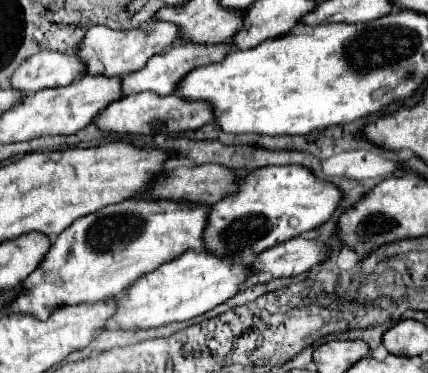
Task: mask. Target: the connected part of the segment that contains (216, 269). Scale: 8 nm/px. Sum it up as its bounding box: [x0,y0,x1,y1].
[107,250,247,330]

